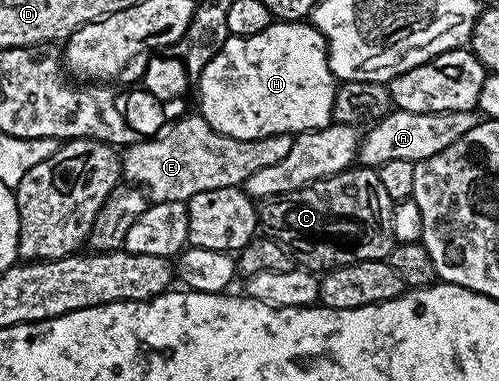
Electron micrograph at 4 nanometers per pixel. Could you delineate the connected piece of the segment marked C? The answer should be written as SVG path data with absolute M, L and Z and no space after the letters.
M354 165L348 171L340 171L326 179L315 181L311 185L299 188L298 191L293 191L290 195L276 195L270 199L264 200L259 207L259 223L262 228L265 227L268 234L275 240L276 243L282 243L288 251L293 252L293 258L300 266L306 269L332 269L334 267L342 267L343 265L351 265L359 261L375 261L376 259L388 260L395 246L393 238L393 230L391 229L391 217L393 216L393 204L395 200L387 197L387 193L383 190L383 185L379 181L376 170L371 167L363 167Z

